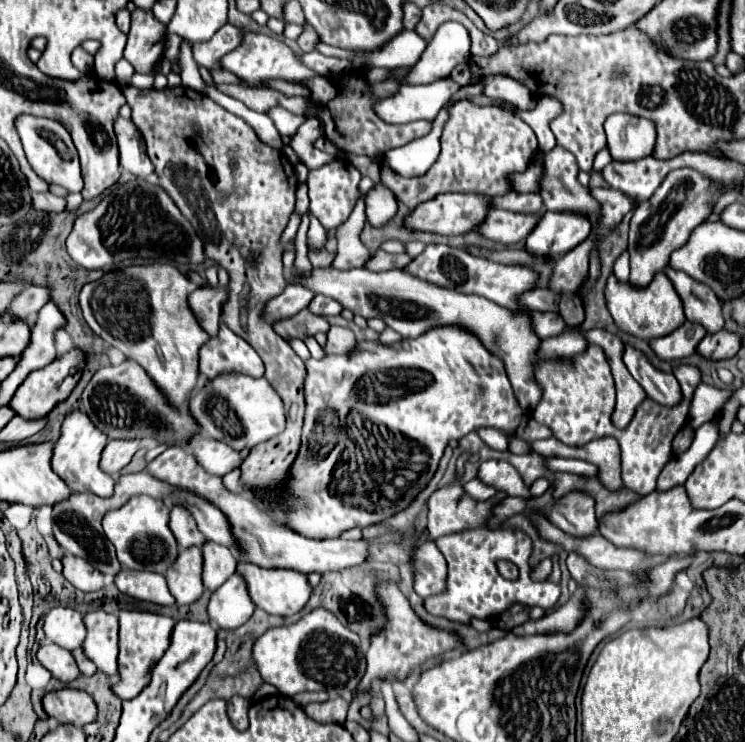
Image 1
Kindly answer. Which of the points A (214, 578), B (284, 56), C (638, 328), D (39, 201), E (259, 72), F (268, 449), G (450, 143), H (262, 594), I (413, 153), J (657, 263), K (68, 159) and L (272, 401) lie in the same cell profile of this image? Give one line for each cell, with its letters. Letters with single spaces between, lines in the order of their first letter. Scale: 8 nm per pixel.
A
B E
C
D
F
G
H
I
J
K
L

